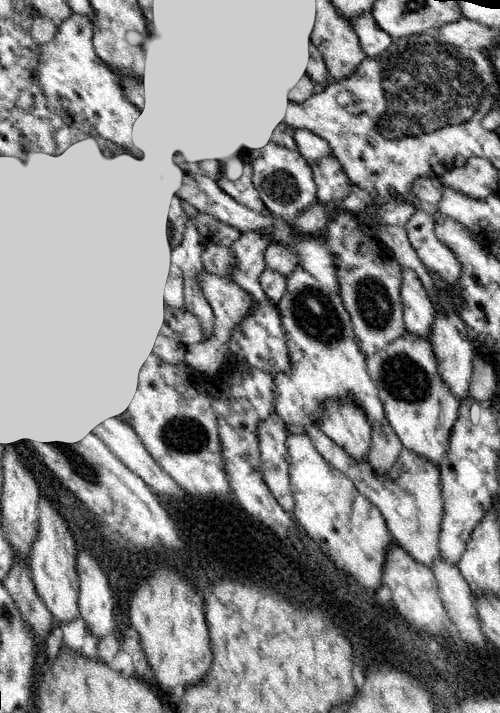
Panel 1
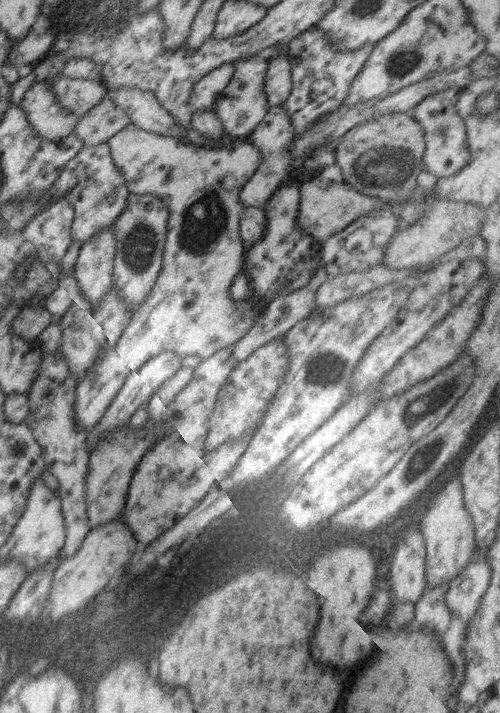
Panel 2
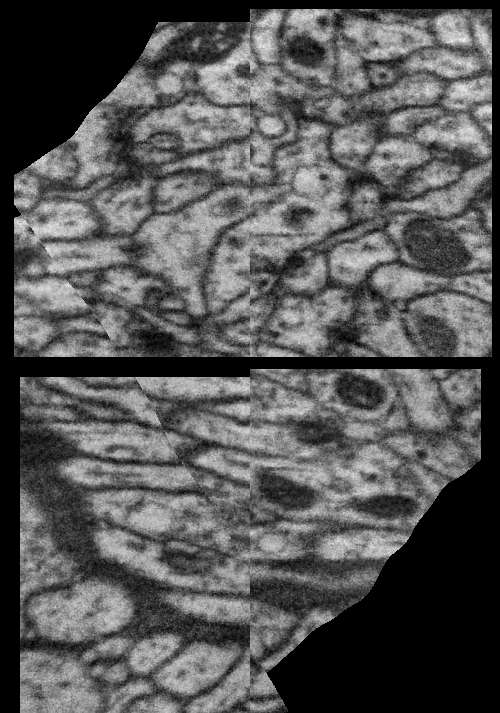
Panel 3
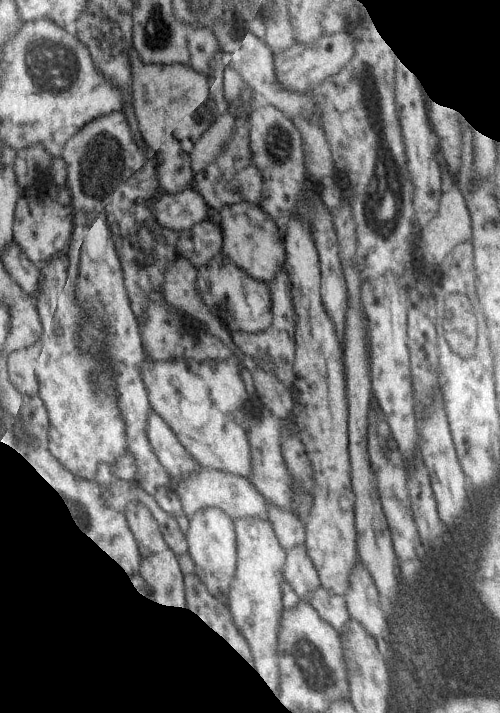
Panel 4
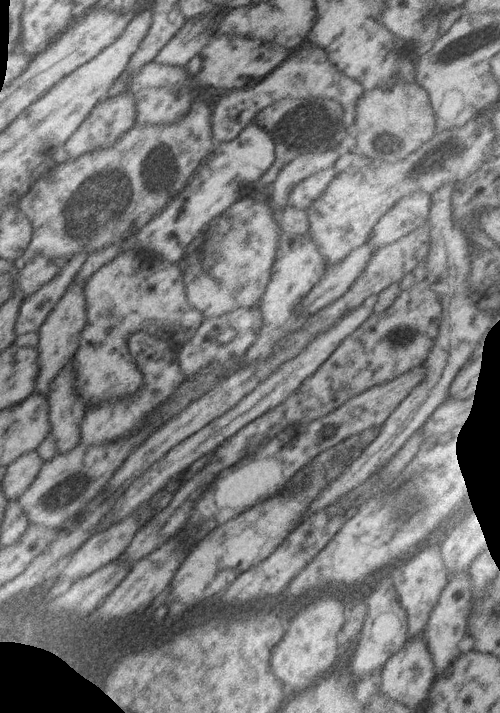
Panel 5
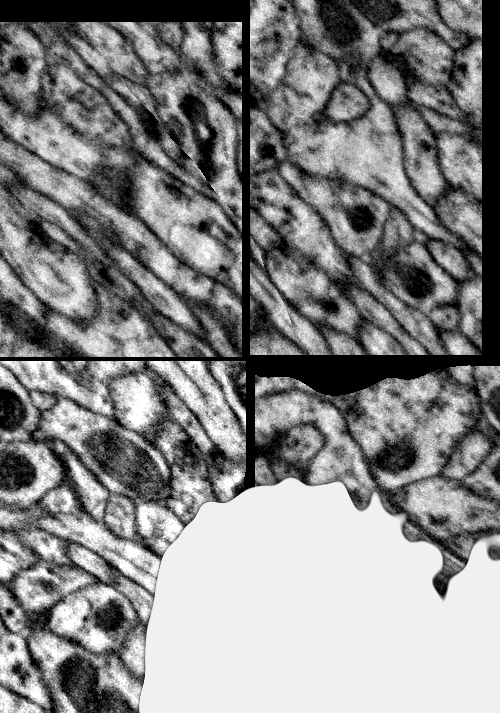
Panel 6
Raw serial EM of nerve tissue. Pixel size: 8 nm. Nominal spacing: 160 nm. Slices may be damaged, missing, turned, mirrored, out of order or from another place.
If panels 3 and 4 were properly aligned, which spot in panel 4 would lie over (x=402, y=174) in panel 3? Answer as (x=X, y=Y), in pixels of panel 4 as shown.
(x=46, y=215)

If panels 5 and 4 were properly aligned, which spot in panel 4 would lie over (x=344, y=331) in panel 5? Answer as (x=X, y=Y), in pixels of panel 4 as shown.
(x=344, y=246)

